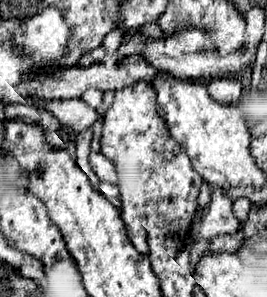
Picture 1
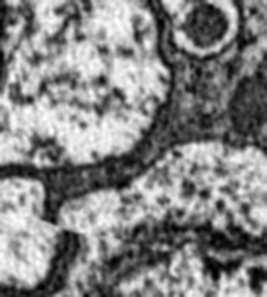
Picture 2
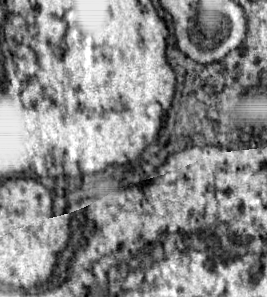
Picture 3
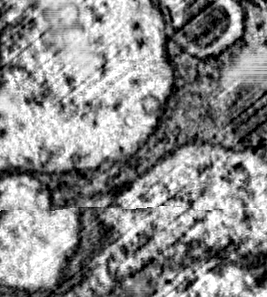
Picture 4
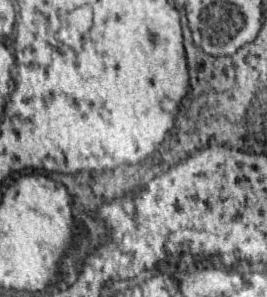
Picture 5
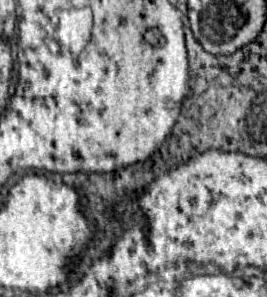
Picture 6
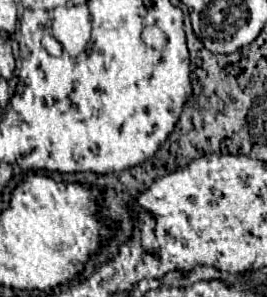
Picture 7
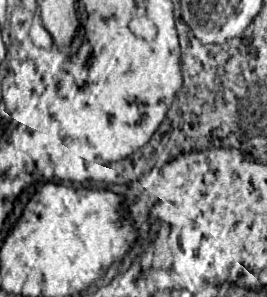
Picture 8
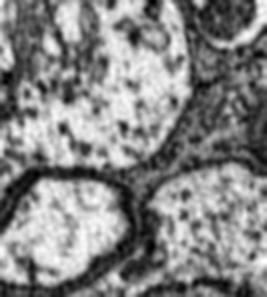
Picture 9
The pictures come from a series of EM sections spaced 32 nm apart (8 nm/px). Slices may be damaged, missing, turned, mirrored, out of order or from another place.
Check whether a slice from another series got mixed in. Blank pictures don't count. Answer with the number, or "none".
1

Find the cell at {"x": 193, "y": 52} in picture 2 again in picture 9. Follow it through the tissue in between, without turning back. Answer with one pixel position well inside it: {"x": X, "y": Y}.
{"x": 232, "y": 7}

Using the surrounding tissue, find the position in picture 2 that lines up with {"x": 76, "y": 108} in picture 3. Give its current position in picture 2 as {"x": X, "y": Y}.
{"x": 74, "y": 102}

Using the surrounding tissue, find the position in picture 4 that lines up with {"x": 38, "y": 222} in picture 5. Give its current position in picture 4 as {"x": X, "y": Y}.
{"x": 53, "y": 222}

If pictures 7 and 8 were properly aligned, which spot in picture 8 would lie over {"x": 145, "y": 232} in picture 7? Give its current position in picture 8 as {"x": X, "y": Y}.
{"x": 156, "y": 241}

